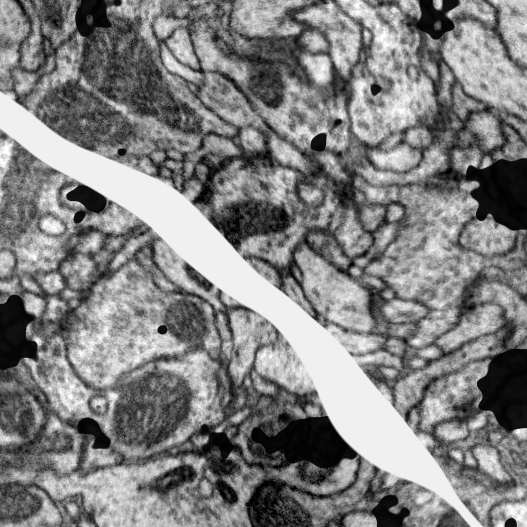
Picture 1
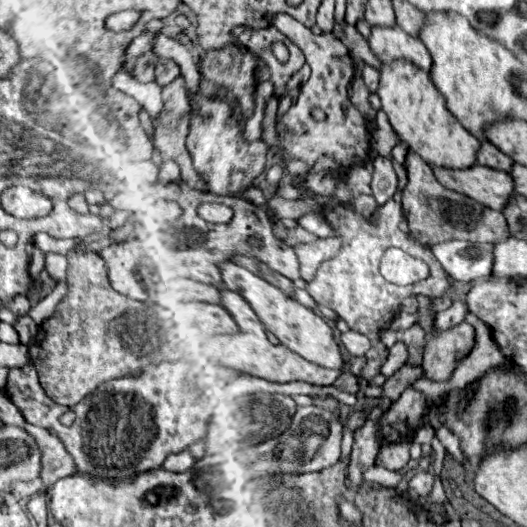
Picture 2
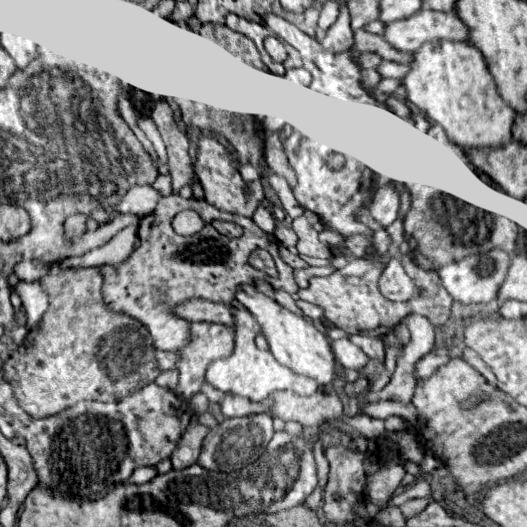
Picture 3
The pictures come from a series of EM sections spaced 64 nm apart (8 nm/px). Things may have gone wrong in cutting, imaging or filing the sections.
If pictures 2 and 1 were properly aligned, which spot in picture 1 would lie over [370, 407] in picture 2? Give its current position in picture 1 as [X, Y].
[425, 376]

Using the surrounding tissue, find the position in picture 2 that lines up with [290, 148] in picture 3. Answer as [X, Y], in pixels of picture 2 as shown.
[300, 110]

